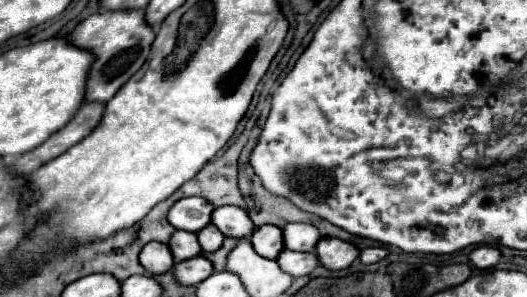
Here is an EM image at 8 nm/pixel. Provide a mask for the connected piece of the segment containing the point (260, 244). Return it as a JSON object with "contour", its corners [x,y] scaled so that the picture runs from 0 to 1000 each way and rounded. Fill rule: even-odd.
{"contour":[[[495,761],[495,768],[484,774],[484,788],[476,788],[472,808],[476,808],[488,855],[495,855],[503,869],[518,869],[518,875],[541,835],[537,781],[526,761]]]}

